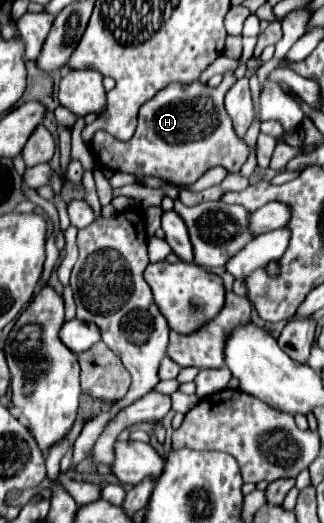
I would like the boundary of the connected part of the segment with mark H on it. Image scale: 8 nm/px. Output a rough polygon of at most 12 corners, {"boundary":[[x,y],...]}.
{"boundary":[[172,83],[130,141],[92,139],[100,169],[178,185],[250,155],[218,87]]}

